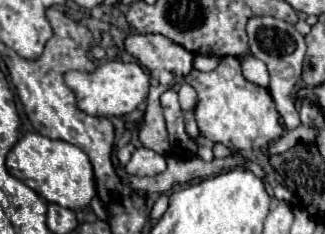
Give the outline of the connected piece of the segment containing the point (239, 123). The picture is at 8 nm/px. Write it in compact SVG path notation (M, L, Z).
M234 56L220 58L220 64L212 72L192 70L184 78L184 82L194 86L194 90L198 92L200 102L196 108L196 122L200 134L204 134L208 140L220 142L232 152L250 154L252 150L266 148L270 142L282 136L284 132L282 118L276 110L270 90L244 80L238 58Z

